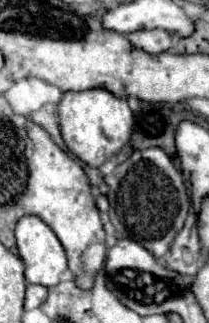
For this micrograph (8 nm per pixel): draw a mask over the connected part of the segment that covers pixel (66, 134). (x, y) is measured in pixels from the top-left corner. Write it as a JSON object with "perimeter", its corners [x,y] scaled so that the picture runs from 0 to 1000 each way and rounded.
{"perimeter":[[[502,276],[330,282],[282,319],[292,418],[340,474],[359,474],[426,517],[483,517],[493,498],[560,480],[627,430],[636,412],[636,350],[598,307],[550,300]]]}

